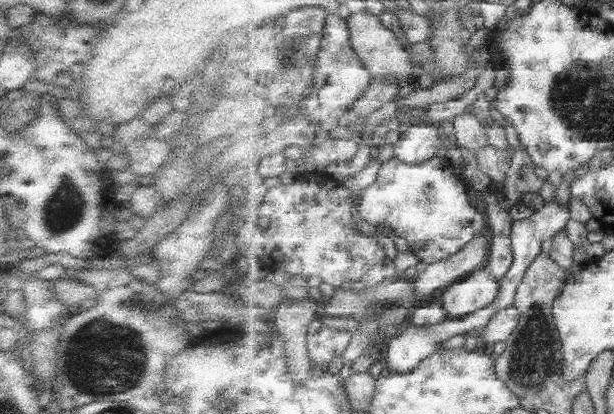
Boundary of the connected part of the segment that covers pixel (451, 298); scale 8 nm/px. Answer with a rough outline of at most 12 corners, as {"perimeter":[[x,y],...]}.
{"perimeter":[[486,269],[441,297],[448,318],[461,319],[495,302],[500,280]]}

